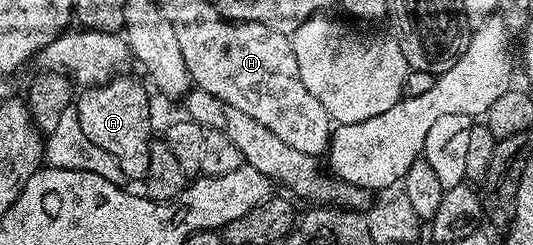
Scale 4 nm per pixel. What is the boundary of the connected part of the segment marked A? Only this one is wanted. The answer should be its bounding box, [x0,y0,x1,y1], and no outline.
[75,74,154,181]

